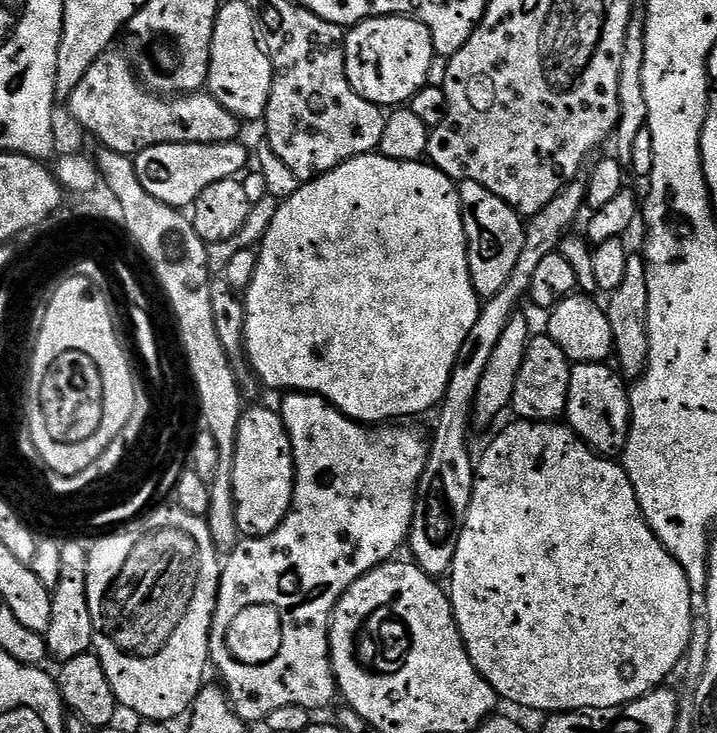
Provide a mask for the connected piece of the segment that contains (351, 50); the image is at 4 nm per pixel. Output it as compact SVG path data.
M376 16L355 25L344 45L346 74L352 89L371 104L392 110L407 105L429 83L436 47L431 30L410 16Z

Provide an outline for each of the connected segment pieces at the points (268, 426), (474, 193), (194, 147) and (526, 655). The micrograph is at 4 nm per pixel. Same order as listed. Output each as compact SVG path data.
M252 408L241 415L234 454L234 498L236 517L241 533L245 537L270 534L286 518L292 508L292 495L296 485L296 463L292 457L292 443L279 411L268 408Z
M469 180L459 181L460 205L464 207L464 229L468 235L468 257L474 288L481 298L498 294L510 282L524 249L525 221L502 198L490 194L486 186Z
M238 140L230 143L160 143L137 153L135 172L148 196L184 210L195 204L202 191L214 186L214 182L239 177L249 167L248 152L240 143Z
M520 420L515 423L510 425L505 432L500 432L493 438L492 445L485 450L484 457L481 460L479 457L476 464L476 488L472 491L472 501L468 507L468 517L464 519L464 529L461 530L460 537L458 538L458 550L454 554L454 562L452 563L450 573L450 581L452 580L450 599L452 601L452 609L456 615L456 624L460 627L460 637L464 640L464 645L474 662L474 666L483 674L486 682L490 682L490 686L496 691L499 699L509 699L518 702L520 706L530 706L531 709L545 714L581 712L587 708L621 708L623 704L629 704L630 701L637 700L640 696L647 694L647 692L652 692L655 688L661 687L667 681L664 679L676 667L678 667L677 669L681 667L682 661L688 652L688 643L691 638L691 624L694 617L694 610L692 610L694 593L692 587L688 585L688 579L682 570L682 566L664 549L662 542L652 533L652 528L648 524L648 519L644 517L644 512L641 510L640 503L636 497L636 491L630 482L628 472L624 469L623 463L606 456L601 456L599 452L589 448L585 440L580 439L571 428L565 426L563 423L537 422L534 420Z

